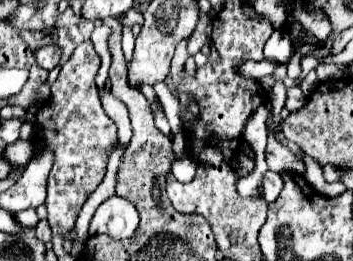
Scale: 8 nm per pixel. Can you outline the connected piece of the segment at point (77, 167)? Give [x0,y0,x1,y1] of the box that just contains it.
[35,41,117,235]

